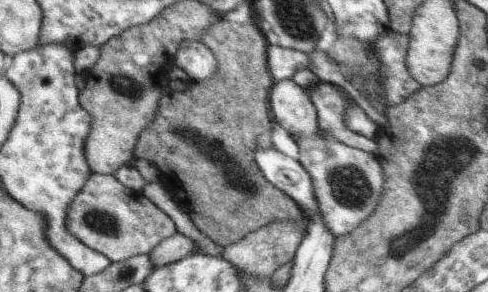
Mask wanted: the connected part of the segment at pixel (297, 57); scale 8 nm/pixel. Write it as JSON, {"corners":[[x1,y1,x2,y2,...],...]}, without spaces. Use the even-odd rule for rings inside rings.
{"corners":[[272,41,267,46,267,61,275,83,291,82,296,71,310,69,310,60,306,53,287,49]]}

